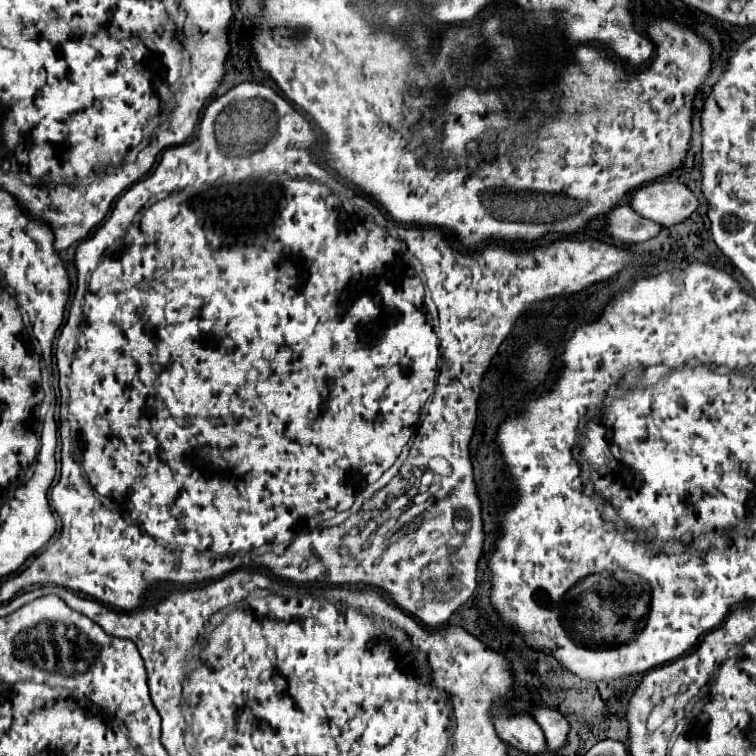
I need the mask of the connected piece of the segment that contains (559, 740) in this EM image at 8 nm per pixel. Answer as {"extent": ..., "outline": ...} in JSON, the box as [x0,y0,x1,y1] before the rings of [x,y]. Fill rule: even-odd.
{"extent":[532,707,570,751],"outline":[[[534,707],[532,717],[540,725],[540,729],[544,731],[548,749],[558,751],[566,743],[566,735],[570,729],[568,721],[560,715],[558,709],[550,709],[550,707]]]}

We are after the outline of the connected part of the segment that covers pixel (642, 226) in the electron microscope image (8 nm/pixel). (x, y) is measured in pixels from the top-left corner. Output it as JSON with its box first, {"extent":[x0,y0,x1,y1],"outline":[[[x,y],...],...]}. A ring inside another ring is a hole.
{"extent":[604,205,662,243],"outline":[[[620,205],[616,209],[612,209],[606,215],[606,227],[604,231],[622,243],[642,243],[652,239],[654,235],[658,235],[662,227],[654,225],[652,221],[646,221],[644,217],[638,217],[638,213],[634,213],[628,205]]]}

